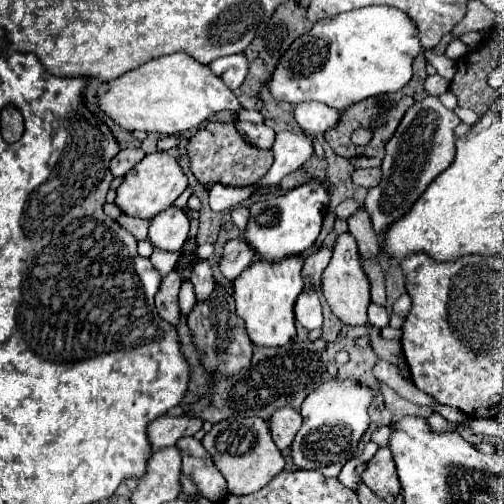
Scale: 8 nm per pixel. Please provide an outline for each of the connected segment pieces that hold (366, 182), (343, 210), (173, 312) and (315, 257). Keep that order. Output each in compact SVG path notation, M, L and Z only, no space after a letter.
M369 167L369 169L355 169L353 173L353 183L355 185L361 185L361 187L375 187L381 179L381 169L375 169L375 167Z
M345 199L337 209L335 209L335 213L337 213L337 217L341 217L341 219L347 219L349 215L353 215L357 209L359 209L359 201L357 199Z
M171 271L163 283L161 283L161 289L159 293L155 295L155 307L161 315L161 319L177 325L179 323L179 317L181 317L181 311L179 311L179 289L181 289L181 275L177 271Z
M319 247L313 255L309 255L305 259L301 275L303 275L303 279L305 279L307 285L309 283L315 283L317 287L321 285L321 275L323 275L323 269L327 267L327 263L329 263L331 253L333 253L333 247Z

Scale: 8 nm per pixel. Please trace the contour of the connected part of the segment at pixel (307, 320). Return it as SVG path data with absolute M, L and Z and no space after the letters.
M313 285L313 289L303 289L303 293L295 301L295 317L301 321L305 329L319 329L323 323L321 315L321 301L319 301L319 289Z

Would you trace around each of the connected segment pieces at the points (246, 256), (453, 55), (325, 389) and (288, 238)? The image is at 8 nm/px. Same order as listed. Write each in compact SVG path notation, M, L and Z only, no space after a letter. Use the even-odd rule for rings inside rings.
M237 237L225 245L223 259L219 261L219 269L227 279L235 279L245 267L253 263L253 259L255 253L249 249L249 245L245 245L245 241L241 241L241 237Z
M455 39L447 49L445 49L445 57L449 57L449 59L453 59L453 61L457 61L459 57L463 57L467 53L467 47L459 41L459 39Z
M331 379L309 397L305 397L301 405L301 417L303 417L303 427L295 435L295 441L291 445L291 457L293 463L299 469L313 469L323 473L325 477L337 477L341 467L355 457L357 445L363 437L363 433L369 429L371 419L369 419L369 407L373 403L373 389L357 379Z
M309 179L297 183L297 187L285 193L283 197L253 203L249 225L245 231L245 241L257 251L257 257L263 261L279 261L287 255L301 255L319 237L329 201L329 189L323 187L323 183L319 183L317 179Z

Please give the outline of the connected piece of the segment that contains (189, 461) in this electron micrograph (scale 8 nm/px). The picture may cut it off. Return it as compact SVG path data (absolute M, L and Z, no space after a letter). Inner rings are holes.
M183 437L177 441L177 447L183 455L183 473L191 477L197 487L203 491L203 495L211 501L219 501L227 495L225 477L221 477L221 471L213 465L213 459L209 453L205 453L205 447L201 441L193 437Z

